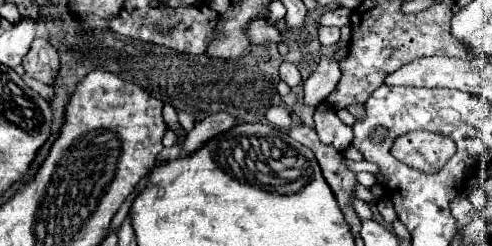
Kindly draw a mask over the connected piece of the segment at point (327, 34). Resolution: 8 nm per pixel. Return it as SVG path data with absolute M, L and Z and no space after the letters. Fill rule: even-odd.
M319 27L319 41L321 45L335 45L339 41L339 29L337 27Z

